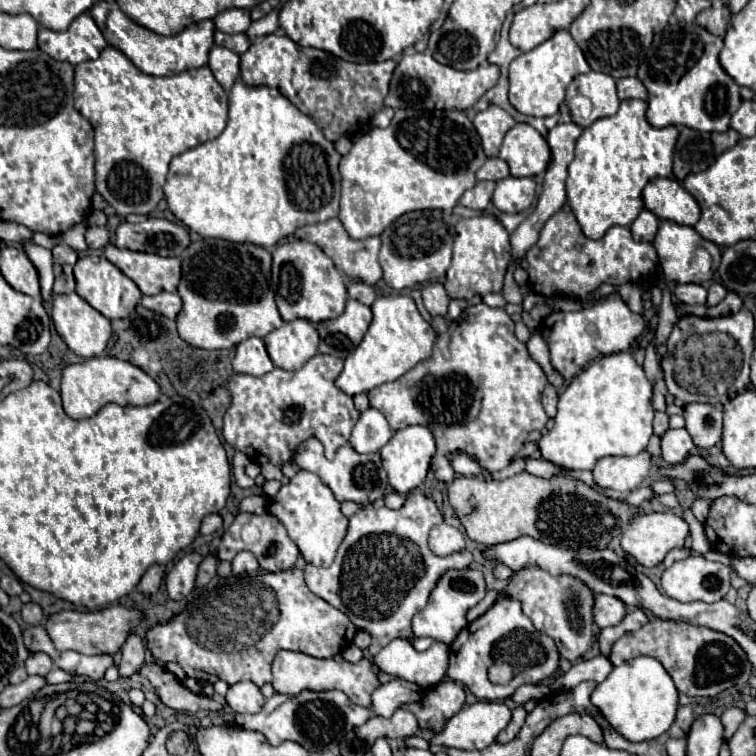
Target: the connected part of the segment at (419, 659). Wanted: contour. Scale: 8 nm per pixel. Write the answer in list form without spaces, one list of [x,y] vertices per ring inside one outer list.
[[[394,638],[374,656],[374,664],[382,672],[428,688],[444,678],[448,670],[448,650],[444,642],[434,642],[426,652],[418,652],[410,640]]]

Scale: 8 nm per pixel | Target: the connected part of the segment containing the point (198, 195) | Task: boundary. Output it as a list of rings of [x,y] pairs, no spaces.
[[[238,80],[232,90],[230,90],[230,108],[232,108],[232,118],[226,124],[224,132],[214,138],[208,140],[204,144],[198,144],[196,148],[190,148],[182,154],[178,154],[176,158],[172,158],[170,162],[170,172],[164,184],[164,194],[166,194],[166,202],[170,212],[184,224],[188,226],[192,232],[200,234],[202,238],[222,238],[228,242],[252,242],[256,246],[274,246],[278,244],[282,238],[294,234],[298,228],[306,226],[306,224],[316,224],[316,222],[326,222],[328,218],[336,218],[338,216],[338,202],[340,202],[340,172],[338,172],[338,162],[340,162],[340,154],[334,150],[334,144],[328,142],[322,134],[322,130],[314,124],[314,120],[306,114],[302,114],[288,98],[284,98],[278,88],[268,88],[268,86],[258,86],[258,88],[248,88],[242,80]]]

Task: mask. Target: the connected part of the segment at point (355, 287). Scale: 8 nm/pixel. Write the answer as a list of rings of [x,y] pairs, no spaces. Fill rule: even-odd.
[[[348,284],[348,296],[366,304],[366,306],[372,306],[372,302],[376,300],[376,294],[374,294],[374,288],[368,286],[368,284]]]

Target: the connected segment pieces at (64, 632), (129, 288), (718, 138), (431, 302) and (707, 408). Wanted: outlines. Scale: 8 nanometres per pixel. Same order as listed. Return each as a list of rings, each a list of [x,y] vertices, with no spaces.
[[[120,604],[102,608],[98,612],[62,610],[46,620],[46,630],[58,650],[74,650],[80,654],[116,654],[124,646],[130,630],[140,626],[144,612],[140,608],[126,608]]]
[[[98,254],[78,258],[74,266],[74,276],[76,276],[78,296],[82,296],[92,308],[96,308],[102,316],[110,320],[128,318],[142,298],[142,292],[138,290],[138,286],[128,276],[124,276],[112,262],[108,262],[104,256],[98,256]]]
[[[680,128],[680,138],[674,152],[674,176],[682,182],[692,172],[706,170],[724,150],[732,148],[740,140],[736,130],[726,132],[698,132],[692,128]]]
[[[426,284],[422,288],[422,302],[430,312],[430,316],[444,316],[448,310],[450,298],[442,284]]]
[[[686,404],[684,406],[686,430],[698,448],[712,448],[722,438],[722,408],[712,404]]]

